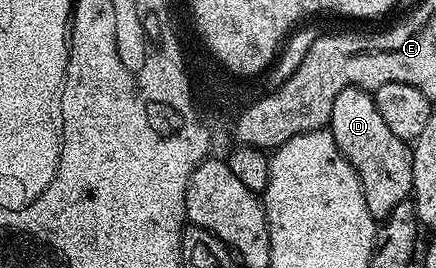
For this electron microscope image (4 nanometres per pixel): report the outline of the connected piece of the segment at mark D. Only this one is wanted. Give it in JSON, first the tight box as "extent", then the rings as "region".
{"extent":[330,86,412,220],"region":[[[357,86],[338,92],[334,108],[330,108],[330,116],[332,135],[340,154],[360,177],[370,216],[377,220],[388,218],[398,204],[409,201],[412,193],[412,146],[390,132],[390,127],[378,113],[375,97]]]}

